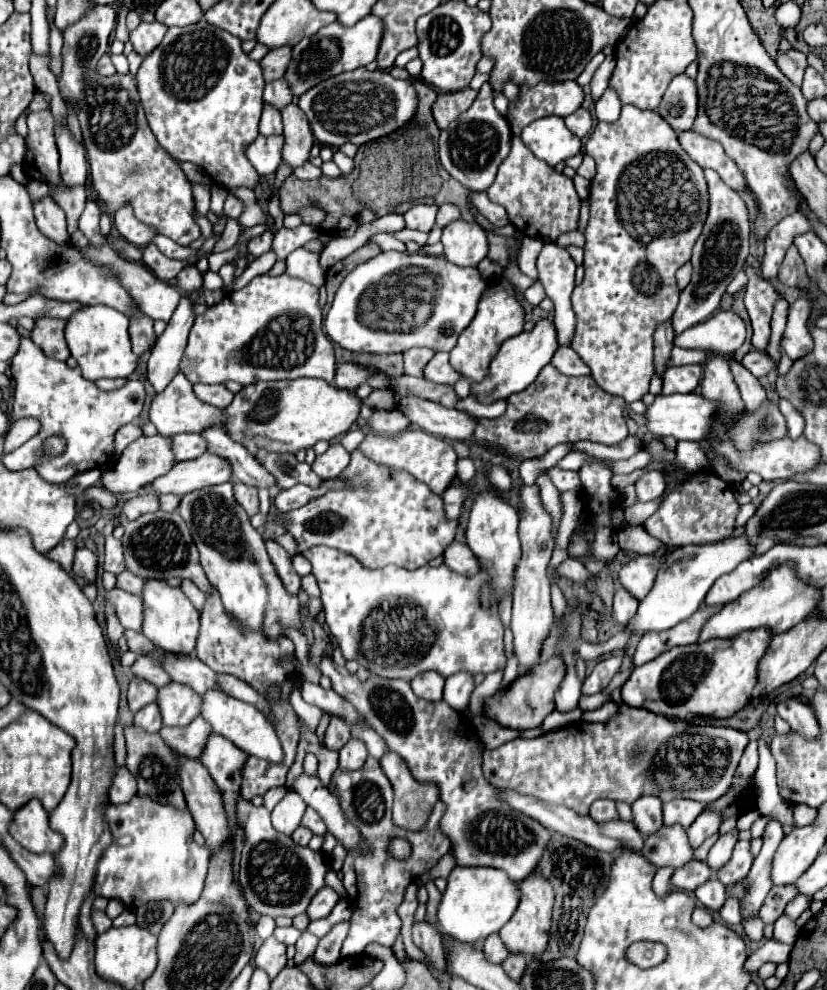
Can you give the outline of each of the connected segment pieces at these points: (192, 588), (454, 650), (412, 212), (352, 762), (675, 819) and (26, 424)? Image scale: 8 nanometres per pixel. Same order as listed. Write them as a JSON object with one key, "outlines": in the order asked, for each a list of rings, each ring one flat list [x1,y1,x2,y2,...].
{"outlines":[[[188,579,182,581,182,583,180,583,180,589,182,589,182,593,194,603,196,609,202,609,202,605,204,605,204,597,206,597,206,595,204,595,192,581,188,581]],[[314,547,302,555,312,563,312,575,320,587,326,625,346,661,358,661,360,667,368,669,372,675,404,681,412,681,424,671,438,671,442,677,450,677,458,671,488,675,506,667,502,643,504,629,498,617,498,607,492,605,484,611,478,605,480,587,488,579,484,571,464,577,450,571,446,565,424,565,414,571,406,571,402,567,366,569,352,555,330,547]],[[414,205,404,213,404,221,408,229,418,229,418,231,430,231,434,227,438,207,434,205]],[[352,737,352,739,346,743,346,747,342,747,342,749,338,751,338,755,340,755,338,769,354,771,354,769,362,767,362,763,364,763,366,757,368,757,368,751,366,751,366,747,364,747,362,741,358,741,358,739]],[[672,799,664,803,664,823,674,825,680,823,682,827,690,827,694,819,704,811,704,803,692,799]],[[16,419,10,427,10,435,4,441,4,449,8,449,8,453,14,451,16,447,24,445,28,439,38,435,38,431,40,431,38,419]]]}

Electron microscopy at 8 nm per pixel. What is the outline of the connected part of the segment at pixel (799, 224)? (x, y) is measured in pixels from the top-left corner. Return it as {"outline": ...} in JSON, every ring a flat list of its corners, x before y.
{"outline":[[792,213,790,217,784,217,774,231,768,233,765,244,765,255,761,261,761,276,764,279,776,277,776,271,786,255,786,249,792,245,792,237,796,233,806,233,810,231,810,221,802,213]]}

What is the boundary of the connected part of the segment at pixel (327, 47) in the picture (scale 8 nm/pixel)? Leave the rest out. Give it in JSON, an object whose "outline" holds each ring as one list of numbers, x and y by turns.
{"outline":[[368,15,352,27,342,27,342,23,334,21,326,27,322,27,316,35,304,37,300,43,294,45,292,61,284,75,292,93,296,97,300,97,304,91,308,91,310,87,314,87,316,83,320,83,326,77,338,75,342,71,352,71,352,69,368,65,370,61,376,61,378,43,382,41,382,31,384,31,382,19,378,19,376,15]]}

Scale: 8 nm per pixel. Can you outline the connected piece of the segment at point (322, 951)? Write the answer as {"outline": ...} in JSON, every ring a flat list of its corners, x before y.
{"outline":[[350,921,338,923,338,927,332,927,330,933,320,939,314,959,318,963,336,963,340,959,340,949,342,949,342,943,348,935,348,929,350,929]]}

